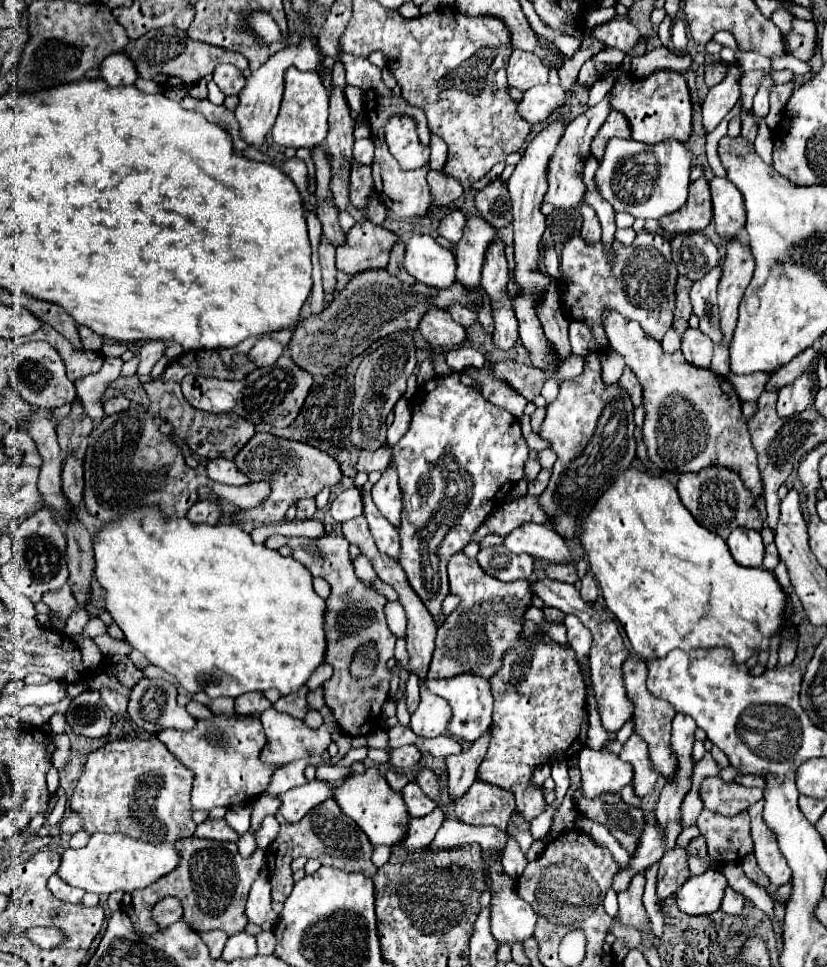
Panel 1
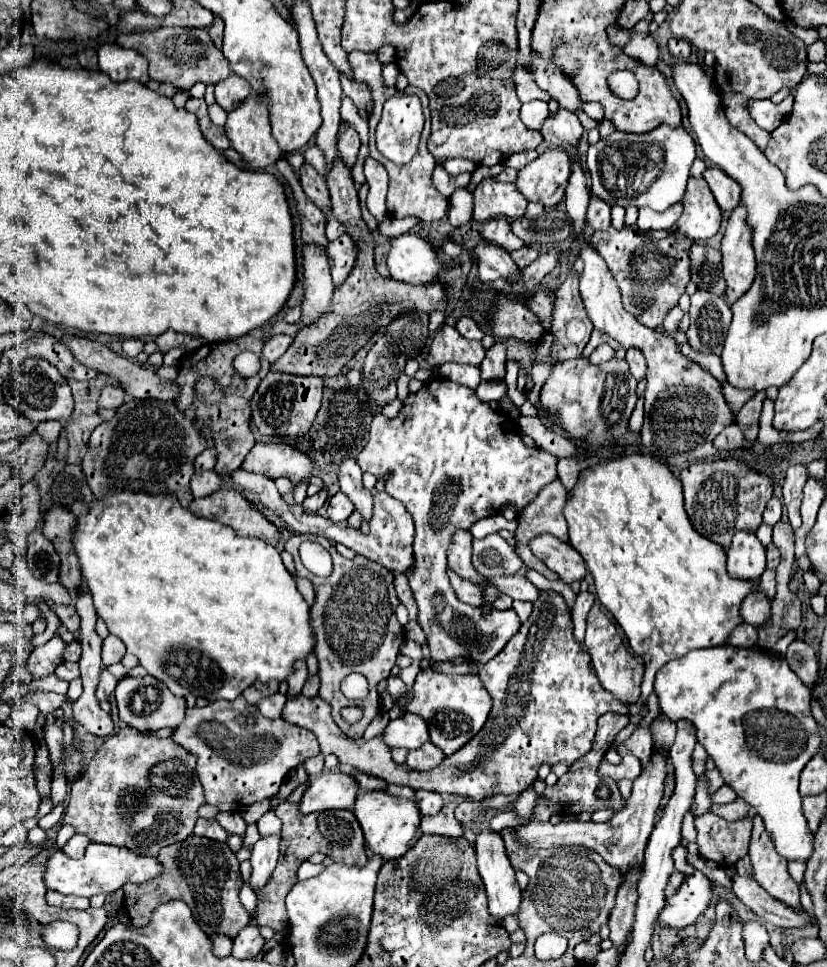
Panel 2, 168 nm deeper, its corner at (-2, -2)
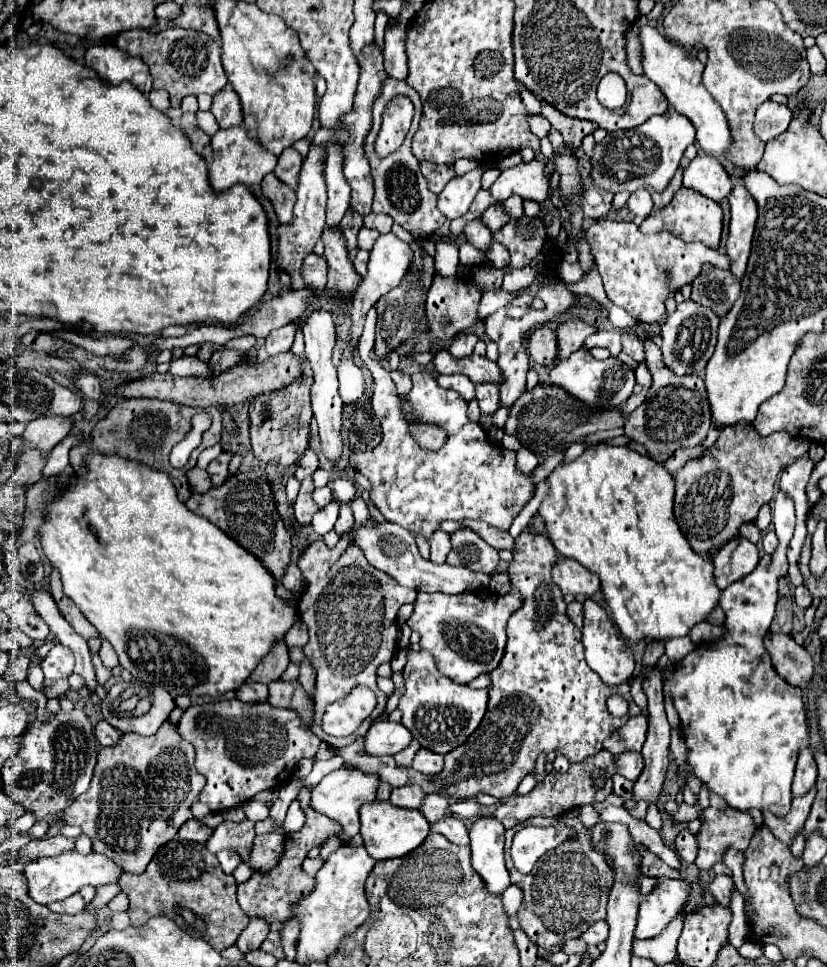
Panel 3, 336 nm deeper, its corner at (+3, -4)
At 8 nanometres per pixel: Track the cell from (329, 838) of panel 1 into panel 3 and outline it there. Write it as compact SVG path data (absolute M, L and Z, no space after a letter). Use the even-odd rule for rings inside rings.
M312 787L304 788L298 795L300 807L306 815L306 823L300 831L286 835L284 853L282 853L280 861L270 871L266 871L266 873L256 871L256 873L252 873L252 877L246 883L238 885L238 903L248 917L260 917L266 923L288 921L290 919L290 903L294 903L294 899L298 899L298 895L304 895L306 891L310 891L310 887L314 887L314 877L308 877L302 871L302 861L306 859L308 851L312 847L320 847L326 839L338 837L342 833L342 825L338 821L334 821L310 807L311 790Z

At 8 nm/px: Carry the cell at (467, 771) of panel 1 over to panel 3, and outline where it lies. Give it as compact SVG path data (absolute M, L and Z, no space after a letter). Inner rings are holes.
M452 815L436 821L430 825L430 831L444 835L448 841L456 843L456 845L468 845L468 831L464 827L464 823Z

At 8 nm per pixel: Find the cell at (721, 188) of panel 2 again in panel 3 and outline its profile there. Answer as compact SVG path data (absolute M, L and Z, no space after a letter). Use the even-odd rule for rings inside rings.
M698 155L684 169L684 187L698 189L698 193L722 203L732 191L732 181L718 159L710 155Z

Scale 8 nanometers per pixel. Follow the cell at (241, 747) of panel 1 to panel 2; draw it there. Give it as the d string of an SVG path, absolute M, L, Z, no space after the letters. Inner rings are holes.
M241 695L235 701L219 699L207 707L187 709L183 725L171 739L197 755L197 775L205 789L205 801L219 811L243 811L251 803L275 797L297 765L321 753L311 731L283 719L263 717Z

